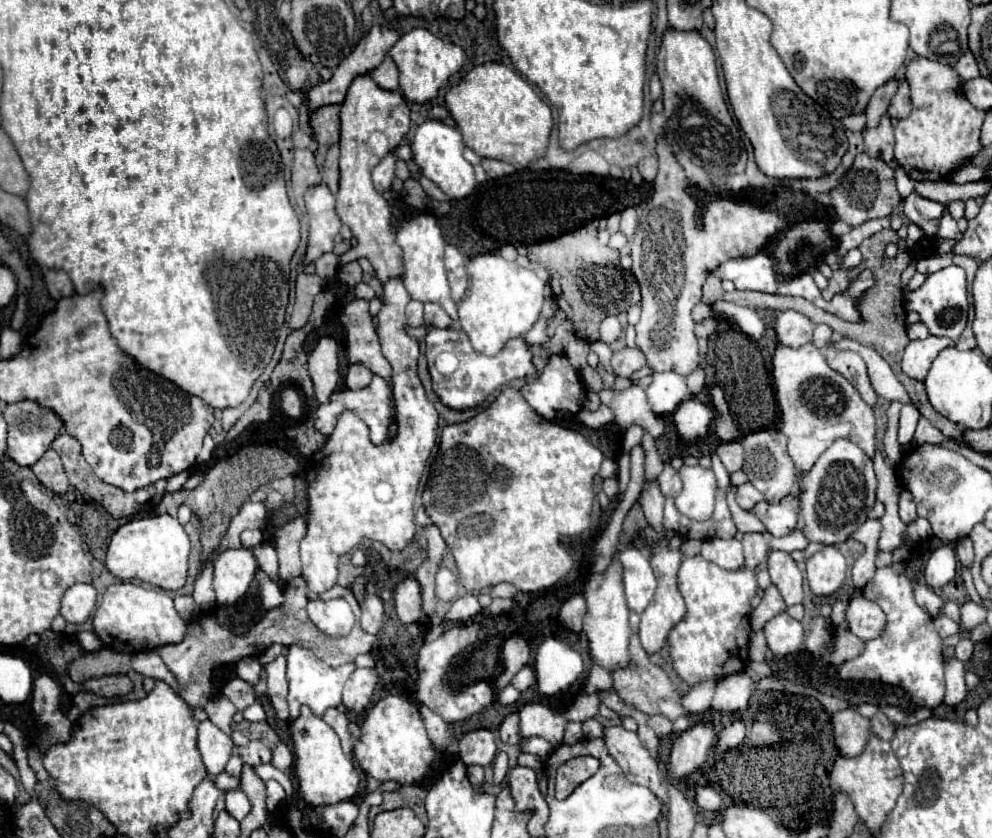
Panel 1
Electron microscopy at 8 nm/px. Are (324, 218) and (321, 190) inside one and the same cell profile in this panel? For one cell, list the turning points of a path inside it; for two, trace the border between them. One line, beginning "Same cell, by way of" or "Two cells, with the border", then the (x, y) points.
Same cell, by way of (319, 205)

